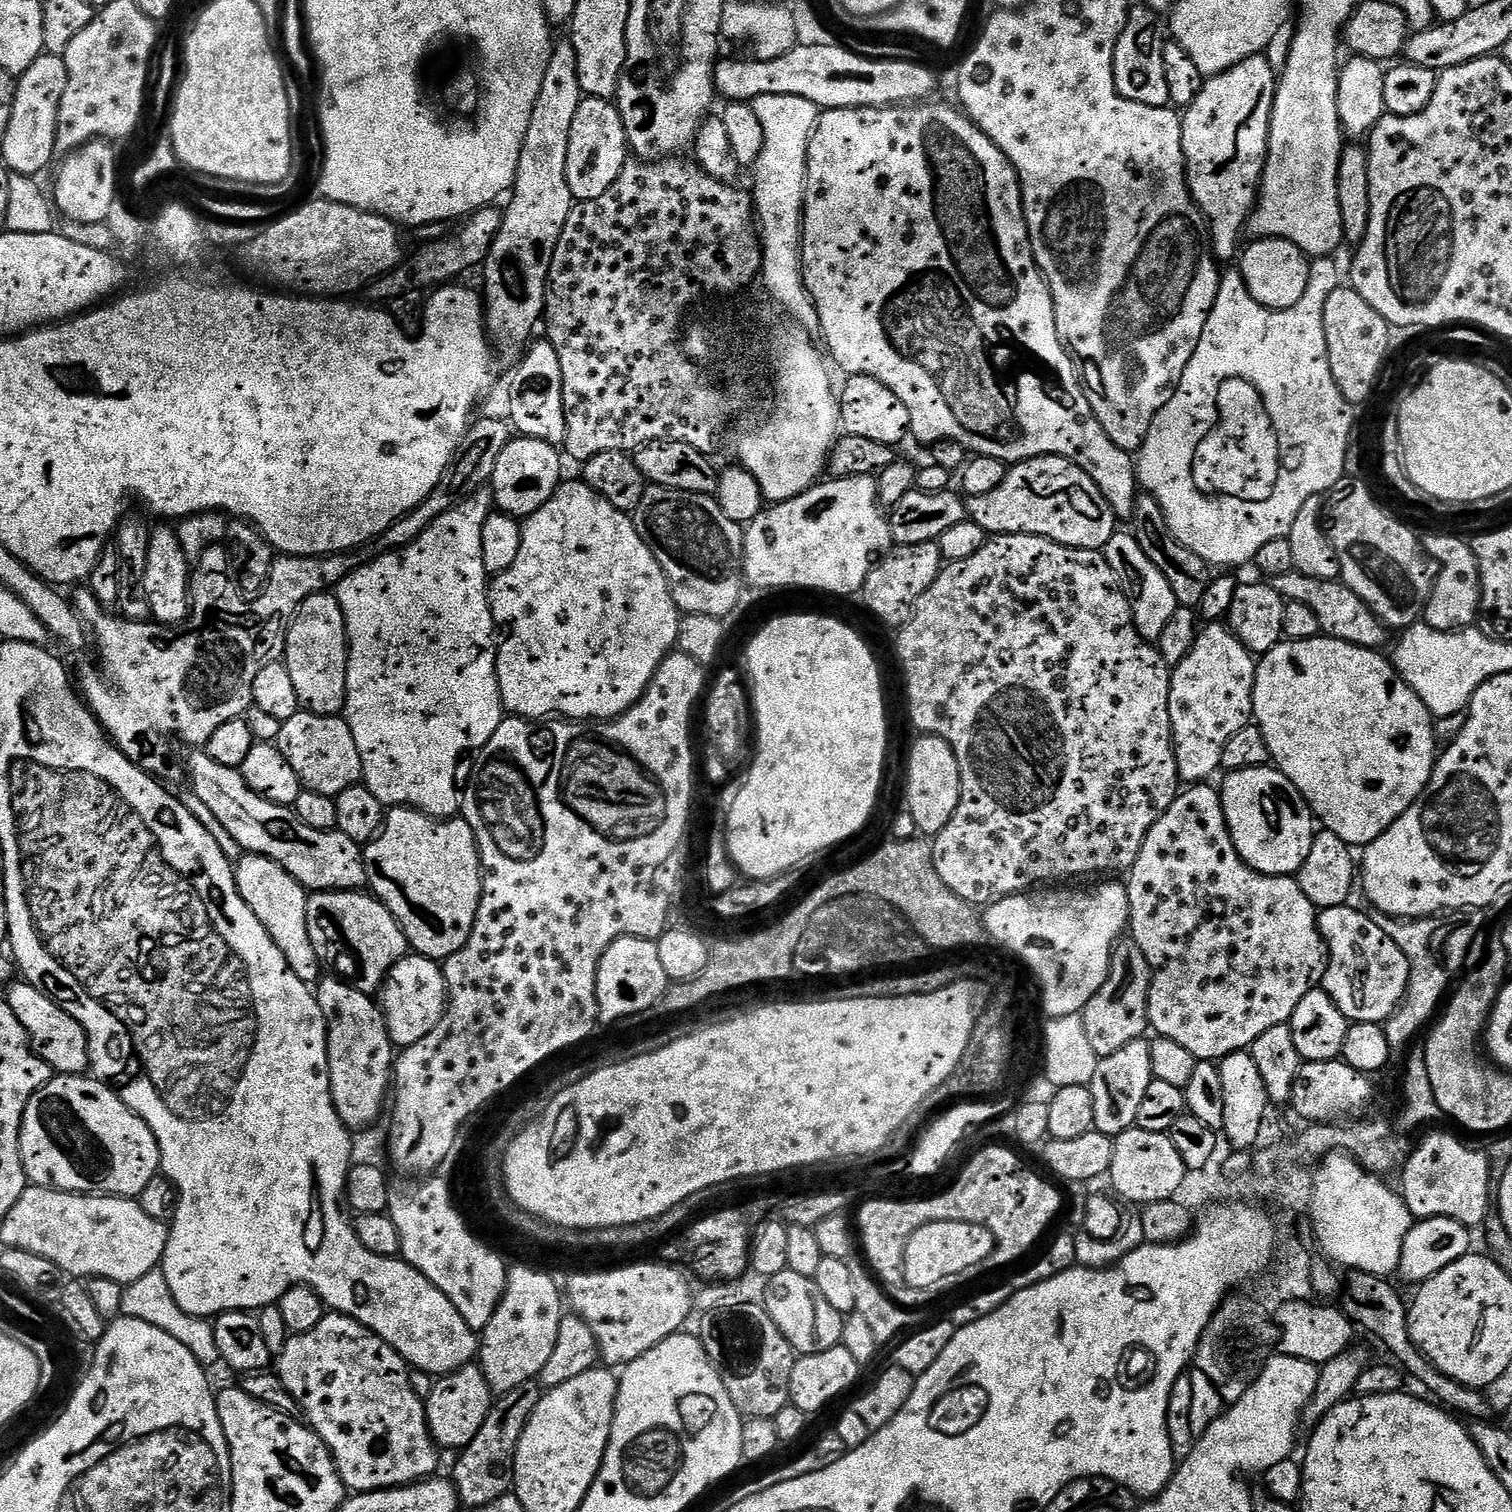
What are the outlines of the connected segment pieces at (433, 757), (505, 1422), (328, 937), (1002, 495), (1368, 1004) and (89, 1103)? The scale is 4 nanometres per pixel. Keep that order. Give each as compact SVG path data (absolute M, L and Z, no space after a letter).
M485 486L455 504L446 514L442 514L422 533L417 540L395 552L384 552L377 560L367 562L352 569L352 573L342 578L334 589L336 601L342 606L344 625L348 631L348 665L346 666L346 702L342 719L350 726L354 742L358 742L358 754L362 754L364 774L362 783L368 787L370 794L378 798L385 806L416 808L428 816L452 818L461 811L462 792L456 789L456 767L460 764L463 752L475 753L486 746L506 719L504 704L500 700L500 687L496 677L496 649L498 647L498 625L488 602L490 574L482 566L482 526L494 510L491 487Z
M536 1380L514 1386L514 1390L503 1393L493 1403L490 1414L486 1414L482 1430L474 1434L474 1442L470 1442L457 1455L460 1457L456 1460L456 1469L452 1476L456 1479L456 1492L466 1507L479 1510L513 1491L518 1442L522 1438L522 1430L526 1430L526 1422L530 1422L530 1414L534 1414L534 1406L538 1406L541 1395L542 1388Z
M364 890L354 892L312 892L308 897L306 922L310 942L322 958L327 957L328 944L348 944L356 955L357 968L350 975L350 983L358 990L376 994L384 987L388 972L402 957L409 955L408 939L396 915L375 896Z
M1039 456L1033 460L1021 460L1009 467L1002 483L990 490L990 494L969 496L966 500L967 519L973 520L986 534L998 536L1041 536L1071 548L1102 550L1118 530L1118 521L1110 502L1102 498L1102 490L1077 464L1060 456Z
M1343 904L1319 909L1320 933L1328 945L1328 965L1322 988L1349 1022L1383 1025L1395 1014L1396 1007L1408 993L1410 966L1406 954L1398 950L1379 923L1352 907Z
M88 1074L53 1075L43 1088L33 1094L20 1127L20 1157L24 1173L35 1187L77 1194L139 1198L142 1190L146 1190L161 1171L160 1147L152 1128L121 1102L115 1088Z

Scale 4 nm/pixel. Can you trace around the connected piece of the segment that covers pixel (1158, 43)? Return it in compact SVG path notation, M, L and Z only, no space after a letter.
M1147 6L1133 7L1128 13L1128 21L1116 44L1115 69L1118 73L1118 91L1121 96L1146 106L1167 108L1170 104L1170 90L1166 90L1166 70L1162 66L1162 50L1165 37L1160 37L1157 13Z

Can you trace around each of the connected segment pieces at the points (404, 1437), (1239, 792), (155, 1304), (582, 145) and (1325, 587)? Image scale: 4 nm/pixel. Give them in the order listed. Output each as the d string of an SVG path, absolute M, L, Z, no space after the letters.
M329 1311L322 1318L322 1322L318 1322L318 1326L314 1326L314 1330L289 1335L286 1346L275 1357L274 1371L279 1376L282 1386L286 1386L288 1393L296 1399L296 1407L302 1416L304 1412L303 1419L308 1427L317 1432L322 1438L322 1442L326 1442L326 1446L332 1451L332 1457L336 1460L336 1469L342 1478L345 1489L359 1494L361 1492L379 1492L381 1488L402 1488L405 1484L415 1484L421 1480L427 1480L435 1473L432 1471L439 1466L441 1453L435 1442L432 1441L432 1435L428 1429L424 1400L418 1394L414 1394L414 1386L410 1386L410 1365L381 1336L371 1332L362 1322L349 1316L343 1316L341 1312Z
M1275 766L1229 772L1218 791L1232 847L1256 872L1295 877L1318 831L1308 803Z
M160 1268L150 1270L150 1274L142 1274L138 1282L125 1287L122 1313L142 1322L150 1322L150 1326L158 1326L158 1330L166 1330L166 1334L178 1338L178 1342L182 1342L182 1346L186 1346L186 1350L190 1350L190 1354L194 1354L200 1364L211 1366L221 1363L215 1327L207 1319L186 1314L186 1310L174 1302L174 1294L170 1294L170 1286L166 1286L166 1274Z
M593 96L581 99L574 126L570 126L570 150L566 158L566 178L573 201L599 198L614 186L614 178L624 169L630 149L624 123L612 100L599 100Z
M1298 571L1278 574L1271 577L1272 589L1279 594L1285 602L1302 602L1318 617L1320 631L1325 636L1333 636L1336 640L1345 640L1359 648L1373 650L1383 649L1387 642L1389 629L1376 615L1340 580L1323 580L1322 578L1306 578L1306 574Z

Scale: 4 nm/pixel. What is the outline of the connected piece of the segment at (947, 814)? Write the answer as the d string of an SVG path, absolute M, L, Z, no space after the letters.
M921 735L908 752L908 804L906 810L914 818L917 833L935 838L954 818L960 801L960 775L954 750L942 738Z

